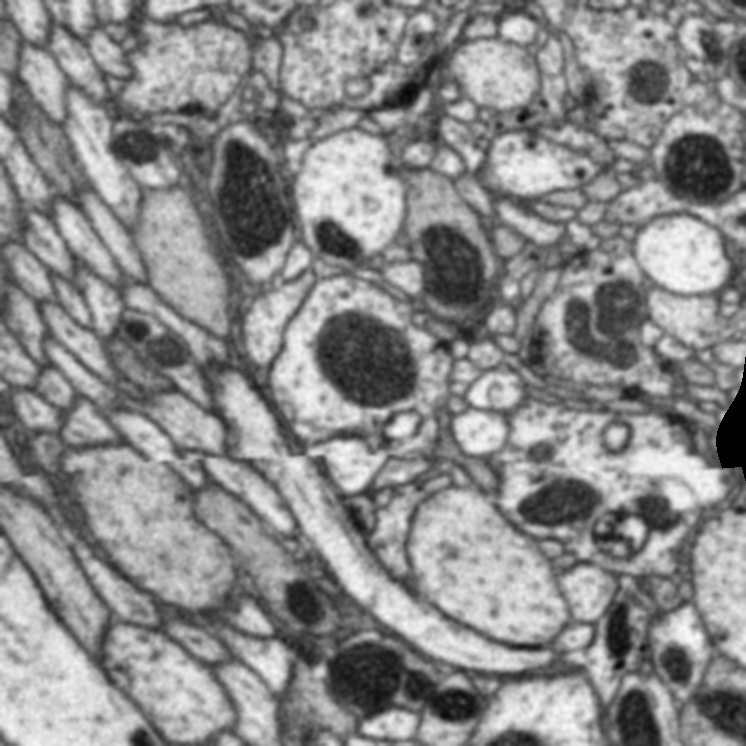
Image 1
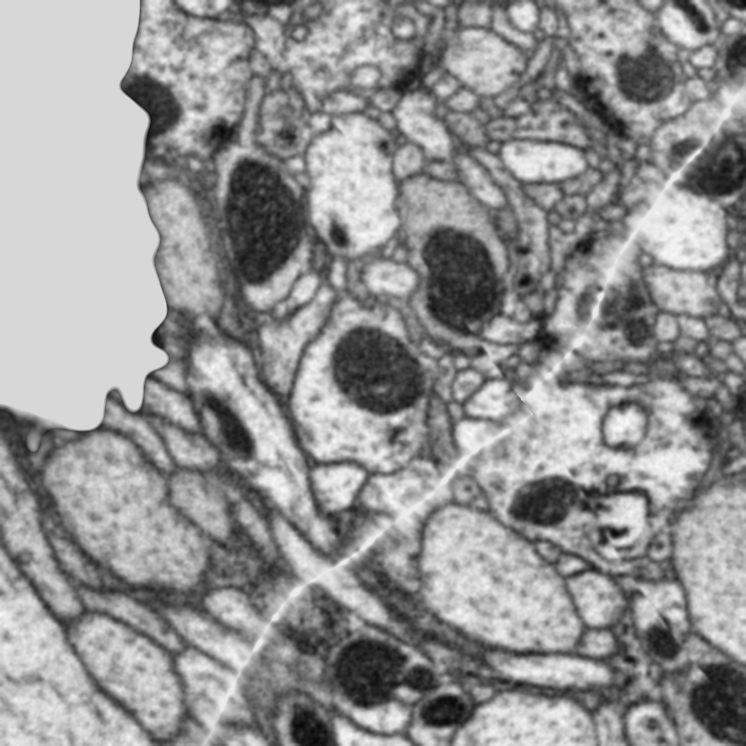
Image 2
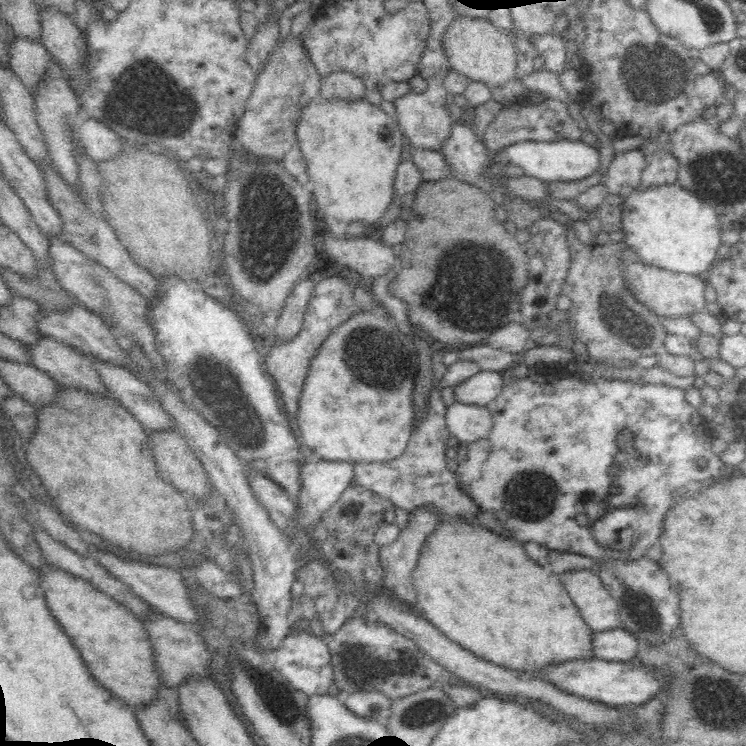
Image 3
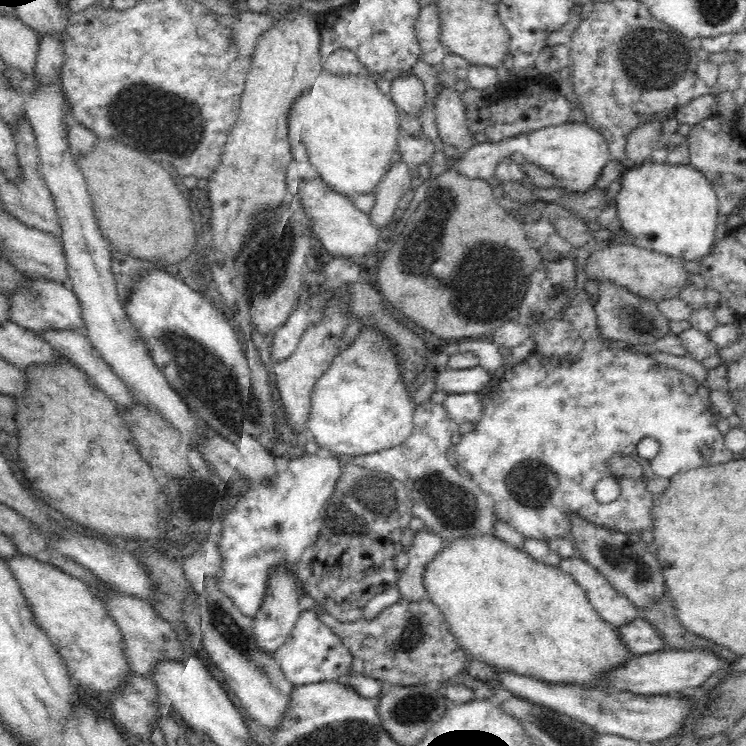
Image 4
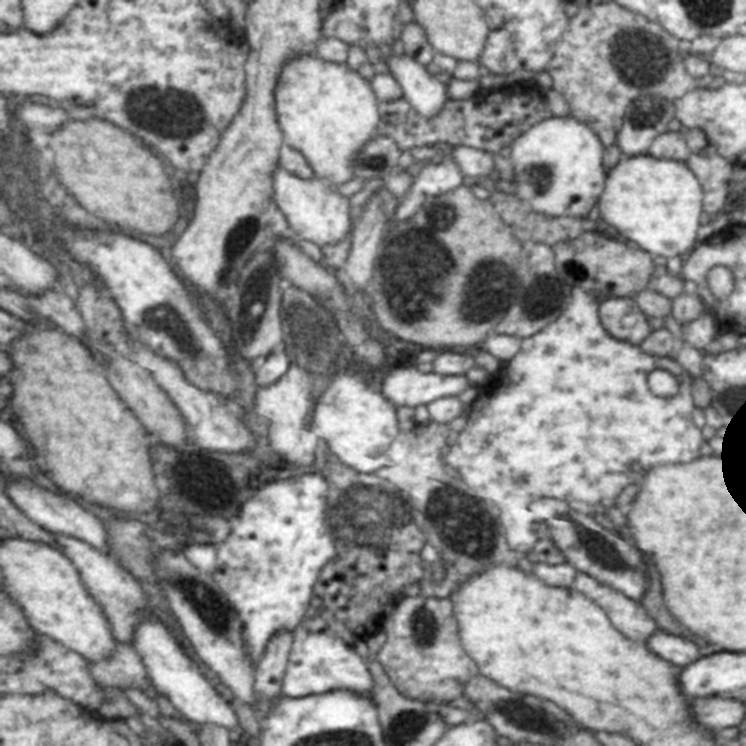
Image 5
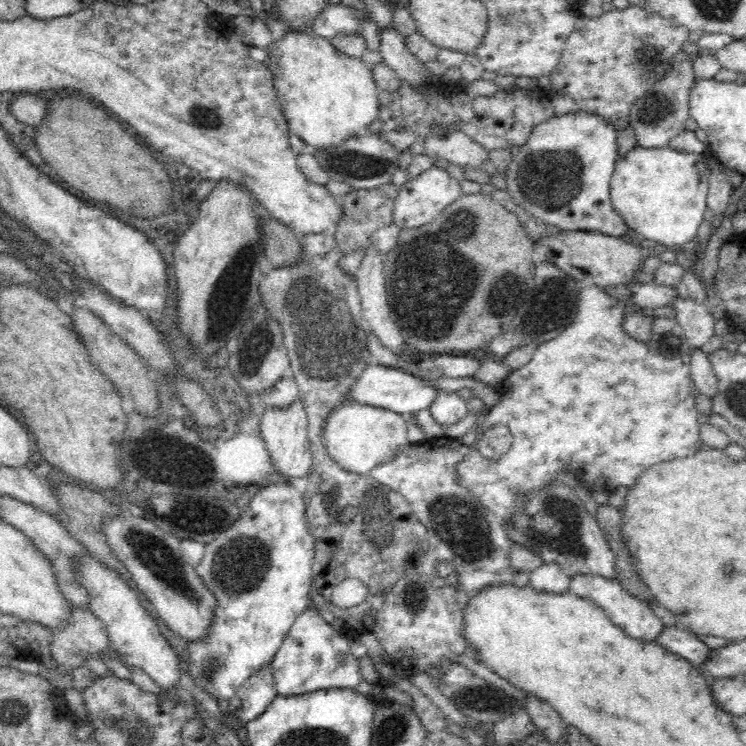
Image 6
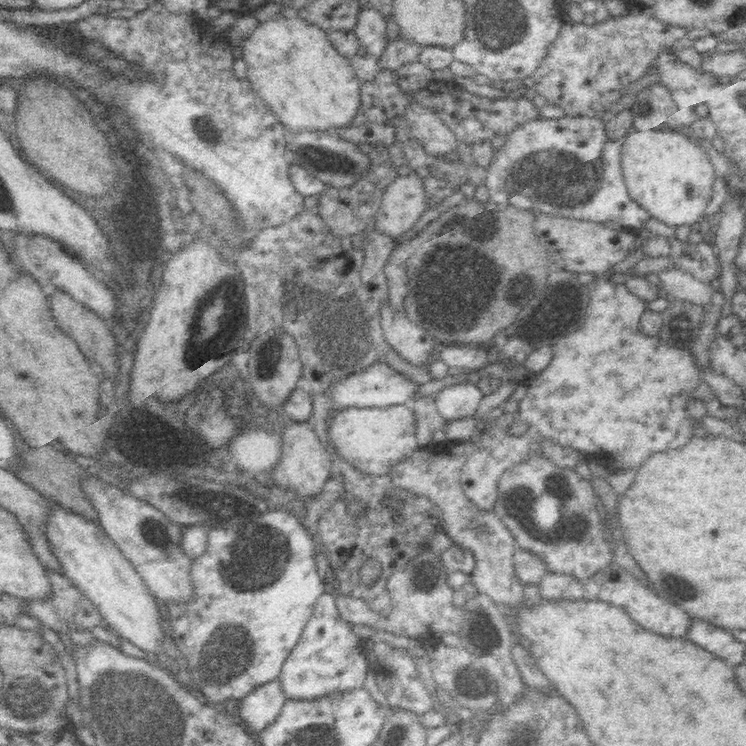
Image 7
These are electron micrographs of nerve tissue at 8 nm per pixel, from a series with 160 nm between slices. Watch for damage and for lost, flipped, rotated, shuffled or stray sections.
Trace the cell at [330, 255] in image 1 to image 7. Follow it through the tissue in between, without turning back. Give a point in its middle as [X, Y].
[293, 68]

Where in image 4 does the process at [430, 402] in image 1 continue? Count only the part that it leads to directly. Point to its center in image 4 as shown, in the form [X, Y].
[360, 406]

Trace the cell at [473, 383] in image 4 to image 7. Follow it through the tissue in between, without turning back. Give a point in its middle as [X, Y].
[378, 386]

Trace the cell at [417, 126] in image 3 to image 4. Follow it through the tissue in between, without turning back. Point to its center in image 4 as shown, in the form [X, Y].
[408, 93]

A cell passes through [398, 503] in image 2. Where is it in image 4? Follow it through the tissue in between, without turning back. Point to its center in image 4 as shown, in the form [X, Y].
[448, 500]

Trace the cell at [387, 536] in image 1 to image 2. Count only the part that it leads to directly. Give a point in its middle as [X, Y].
[398, 557]

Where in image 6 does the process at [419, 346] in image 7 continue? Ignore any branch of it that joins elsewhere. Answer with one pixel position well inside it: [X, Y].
[370, 276]

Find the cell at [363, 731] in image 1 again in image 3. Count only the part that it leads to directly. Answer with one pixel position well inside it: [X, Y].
[375, 706]

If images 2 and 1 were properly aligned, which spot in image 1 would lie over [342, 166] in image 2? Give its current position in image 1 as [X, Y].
[332, 154]

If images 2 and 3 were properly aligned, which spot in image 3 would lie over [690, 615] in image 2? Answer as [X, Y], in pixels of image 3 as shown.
[691, 627]

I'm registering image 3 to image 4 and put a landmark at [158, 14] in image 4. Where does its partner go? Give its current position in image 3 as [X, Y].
[161, 5]

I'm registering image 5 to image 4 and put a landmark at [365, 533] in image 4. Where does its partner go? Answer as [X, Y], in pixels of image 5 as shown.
[371, 546]

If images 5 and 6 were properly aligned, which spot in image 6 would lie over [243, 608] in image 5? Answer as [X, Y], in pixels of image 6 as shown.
[234, 604]

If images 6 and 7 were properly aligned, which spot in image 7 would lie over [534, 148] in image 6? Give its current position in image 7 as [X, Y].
[523, 154]

